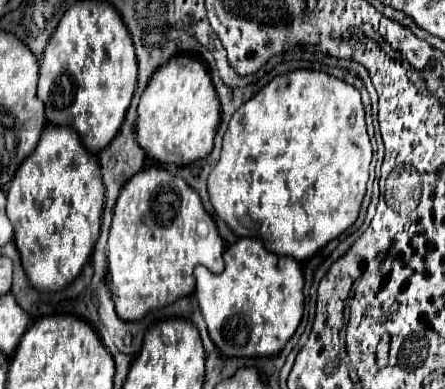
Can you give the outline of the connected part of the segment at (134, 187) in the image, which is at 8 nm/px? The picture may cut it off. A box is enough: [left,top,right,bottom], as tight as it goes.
[106,166,224,320]

